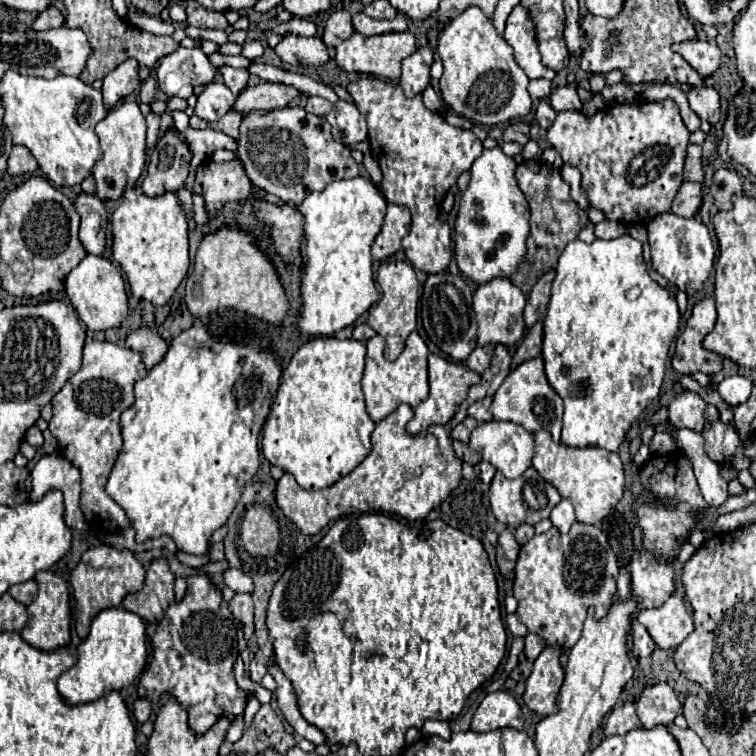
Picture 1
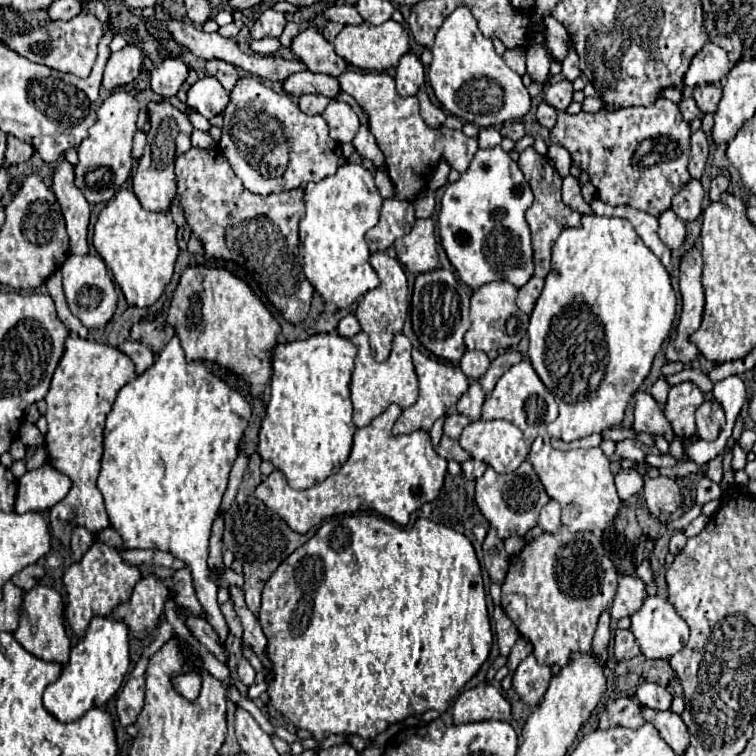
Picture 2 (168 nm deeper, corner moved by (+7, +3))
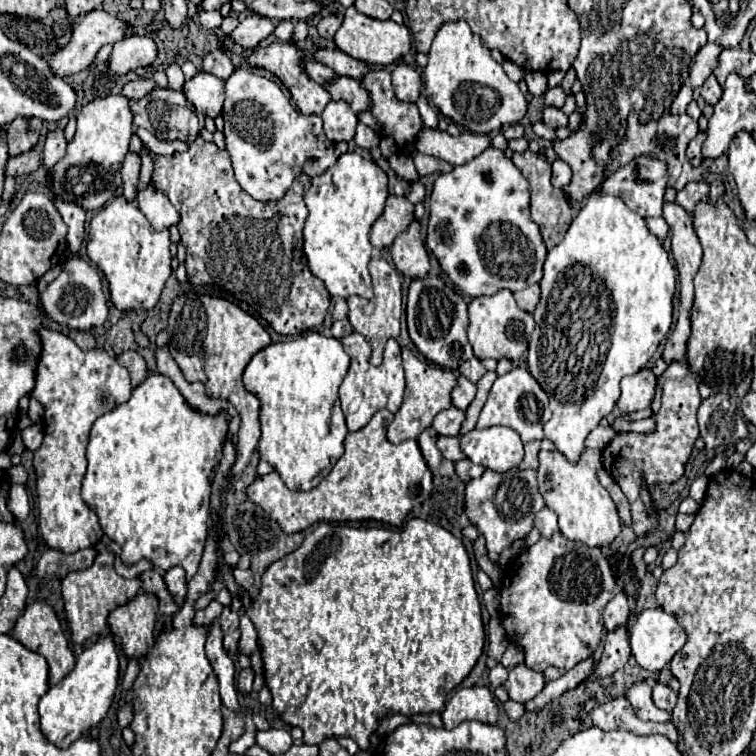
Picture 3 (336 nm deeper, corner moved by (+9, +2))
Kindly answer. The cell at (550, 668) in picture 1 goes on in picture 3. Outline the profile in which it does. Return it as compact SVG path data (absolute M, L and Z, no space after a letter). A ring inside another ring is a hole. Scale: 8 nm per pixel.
M517 664L513 670L509 670L509 678L503 686L507 688L511 700L527 702L543 690L545 676L543 676L543 672L531 670L525 664Z

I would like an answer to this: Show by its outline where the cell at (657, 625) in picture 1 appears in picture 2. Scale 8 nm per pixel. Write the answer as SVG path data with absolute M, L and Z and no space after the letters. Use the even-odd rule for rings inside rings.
M657 595L647 597L643 607L631 617L631 621L633 621L631 631L635 635L635 641L647 659L669 659L689 641L687 623L677 615L675 607L667 599L661 599Z

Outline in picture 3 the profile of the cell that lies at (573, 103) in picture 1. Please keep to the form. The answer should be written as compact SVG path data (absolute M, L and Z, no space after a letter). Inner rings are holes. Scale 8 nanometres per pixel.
M557 86L557 88L549 88L549 90L543 94L543 100L545 100L545 106L563 108L563 104L565 104L565 100L567 100L567 94L563 92L561 86Z

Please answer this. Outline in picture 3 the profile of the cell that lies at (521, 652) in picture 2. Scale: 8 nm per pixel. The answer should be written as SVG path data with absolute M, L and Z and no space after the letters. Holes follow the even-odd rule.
M509 644L507 646L507 650L505 650L505 654L503 654L503 658L501 658L501 664L507 668L507 670L511 670L513 666L517 666L517 664L521 664L525 660L525 654L523 654L523 648L521 646L517 646L517 644Z

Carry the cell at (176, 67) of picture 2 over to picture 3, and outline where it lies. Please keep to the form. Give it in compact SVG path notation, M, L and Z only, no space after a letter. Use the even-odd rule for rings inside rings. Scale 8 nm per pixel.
M139 78L139 80L135 80L135 82L125 84L125 88L123 88L121 94L125 94L129 100L141 100L141 98L147 96L155 86L157 86L157 84L155 84L153 78Z

